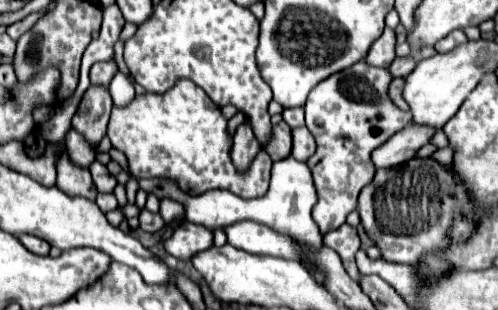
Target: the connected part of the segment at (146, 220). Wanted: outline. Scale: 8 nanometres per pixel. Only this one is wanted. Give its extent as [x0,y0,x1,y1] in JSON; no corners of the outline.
[140,208,164,232]

